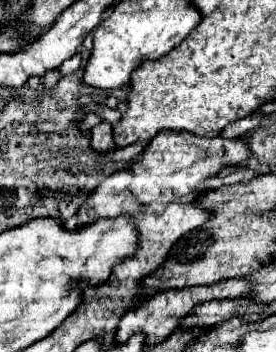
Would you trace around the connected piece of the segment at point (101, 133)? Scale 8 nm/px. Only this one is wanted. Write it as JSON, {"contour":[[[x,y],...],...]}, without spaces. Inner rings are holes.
{"contour":[[[102,121],[100,125],[96,125],[92,131],[90,131],[90,141],[92,141],[92,147],[100,153],[104,151],[114,151],[116,145],[114,145],[114,139],[112,139],[112,125],[108,121]]]}

